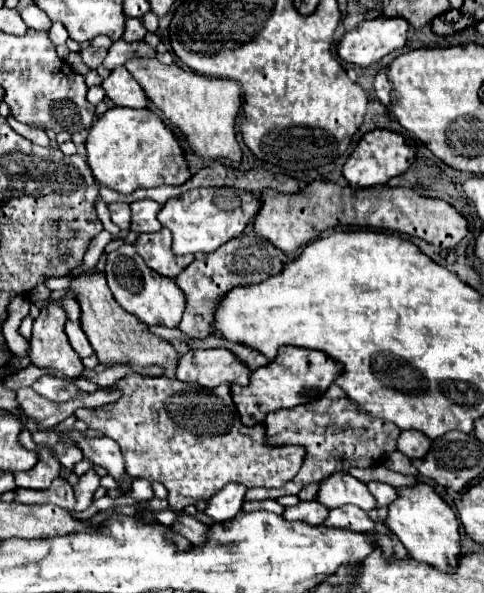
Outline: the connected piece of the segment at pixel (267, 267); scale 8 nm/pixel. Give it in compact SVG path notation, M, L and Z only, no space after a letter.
M242 234L238 238L232 238L224 246L220 246L216 252L210 254L196 254L194 262L176 278L176 284L186 294L186 310L180 322L180 330L188 338L204 340L214 334L214 314L218 308L218 302L236 286L250 286L264 282L270 276L280 274L284 268L284 262L278 256L278 248L268 242L262 236L248 236Z

